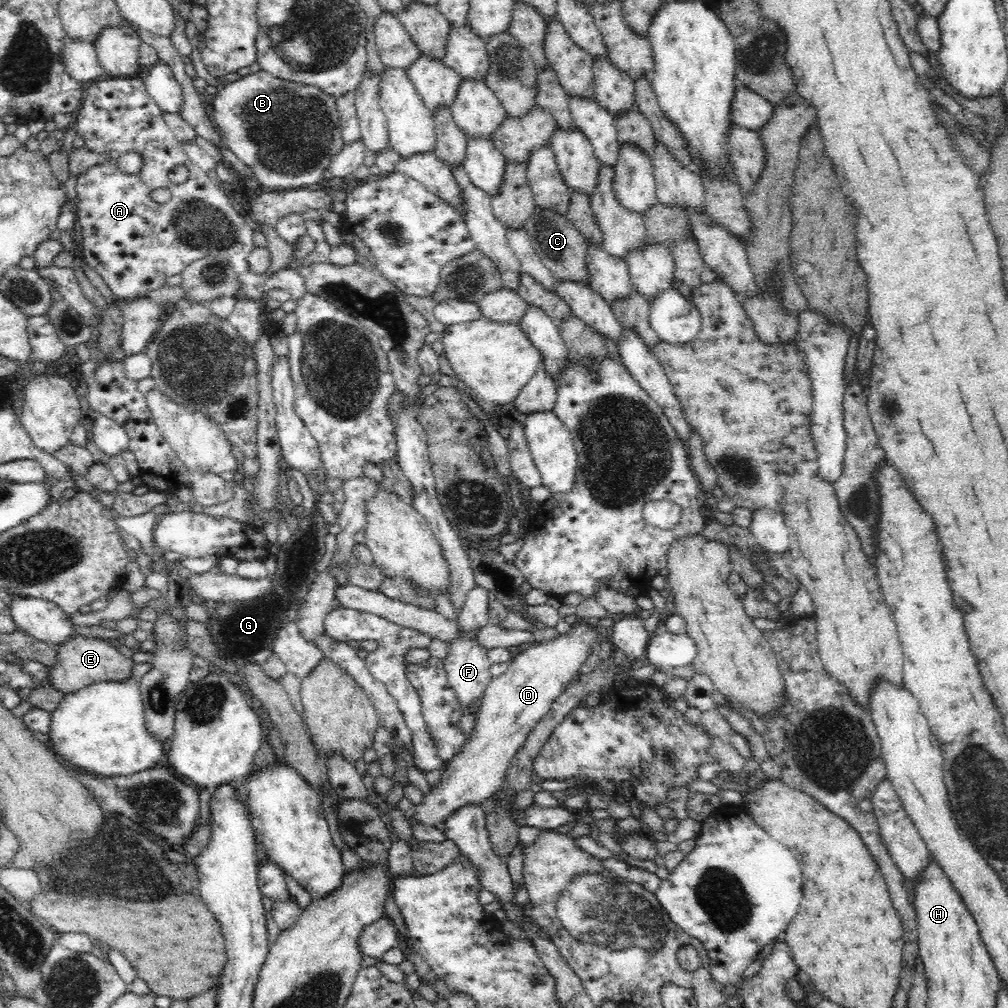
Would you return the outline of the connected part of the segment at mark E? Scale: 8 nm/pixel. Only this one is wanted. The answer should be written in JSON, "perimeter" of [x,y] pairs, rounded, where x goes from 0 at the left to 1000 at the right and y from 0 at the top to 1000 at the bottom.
{"perimeter":[[[76,630],[64,639],[49,641],[57,648],[58,653],[54,662],[47,662],[51,667],[49,677],[63,688],[78,687],[97,677],[124,677],[132,673],[133,655],[121,651],[118,643],[110,641],[106,635]]]}

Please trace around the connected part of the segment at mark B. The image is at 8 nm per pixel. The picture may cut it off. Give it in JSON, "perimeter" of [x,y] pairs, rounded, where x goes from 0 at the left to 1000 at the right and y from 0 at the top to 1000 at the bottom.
{"perimeter":[[[258,69],[224,83],[208,104],[208,116],[219,135],[221,143],[240,159],[254,175],[254,183],[272,189],[314,186],[328,160],[339,150],[341,137],[337,123],[334,98],[325,96],[313,85],[274,77]]]}

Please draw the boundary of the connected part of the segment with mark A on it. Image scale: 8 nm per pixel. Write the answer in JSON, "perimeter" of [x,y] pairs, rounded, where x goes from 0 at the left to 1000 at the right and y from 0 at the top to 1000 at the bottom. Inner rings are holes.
{"perimeter":[[[107,75],[84,84],[83,93],[78,107],[73,113],[76,134],[81,135],[85,148],[98,153],[103,161],[86,168],[77,176],[75,190],[78,206],[77,222],[81,226],[81,250],[84,260],[103,277],[103,281],[116,296],[143,296],[149,290],[160,286],[165,277],[179,273],[193,258],[204,254],[223,256],[237,275],[237,294],[243,294],[250,300],[264,299],[265,291],[270,287],[288,291],[290,298],[296,298],[305,291],[303,278],[294,267],[283,267],[267,275],[253,272],[247,268],[245,254],[252,244],[252,228],[255,226],[245,214],[238,214],[228,201],[226,192],[222,192],[208,175],[202,172],[190,159],[187,158],[182,143],[175,139],[161,115],[159,106],[147,93],[146,85],[138,77],[114,77]],[[128,152],[137,152],[141,156],[141,169],[137,173],[124,173],[118,167],[118,158]],[[175,165],[183,165],[188,170],[185,181],[174,183],[169,179],[168,172]],[[151,188],[169,188],[171,196],[164,202],[157,202],[150,196]]]}

